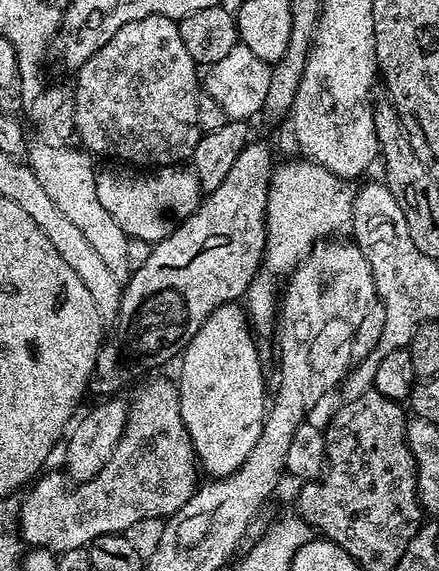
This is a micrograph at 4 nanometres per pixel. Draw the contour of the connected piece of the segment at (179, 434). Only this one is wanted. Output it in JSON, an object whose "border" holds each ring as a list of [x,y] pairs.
{"border":[[[152,375],[144,379],[149,381],[142,382],[140,390],[133,395],[128,405],[128,422],[122,431],[122,437],[118,439],[118,447],[114,447],[114,455],[106,459],[106,467],[102,467],[102,471],[98,471],[94,479],[73,484],[71,486],[73,489],[68,493],[70,481],[63,472],[60,472],[61,474],[45,472],[23,494],[25,497],[20,509],[18,505],[18,525],[20,521],[19,536],[22,541],[24,536],[25,546],[48,549],[57,555],[71,549],[82,549],[91,545],[94,539],[102,535],[127,534],[128,528],[138,524],[139,521],[148,521],[151,517],[170,518],[196,494],[198,462],[196,453],[192,449],[190,435],[182,423],[180,391],[177,382],[156,376],[160,375]]]}

